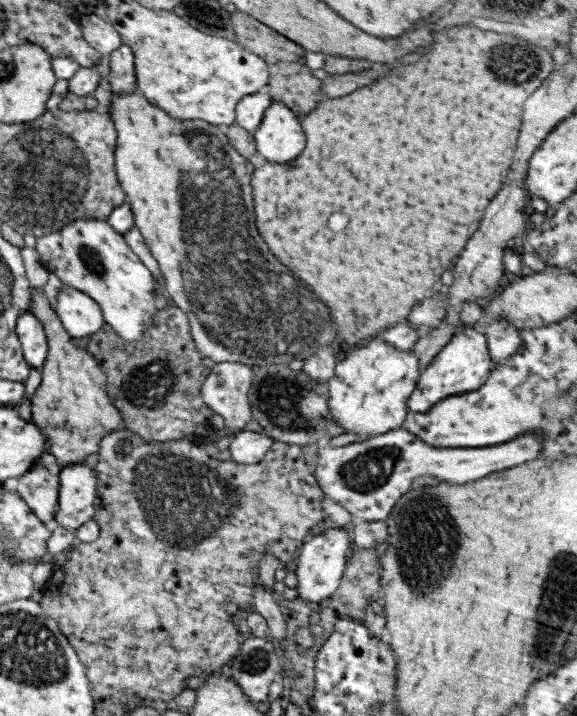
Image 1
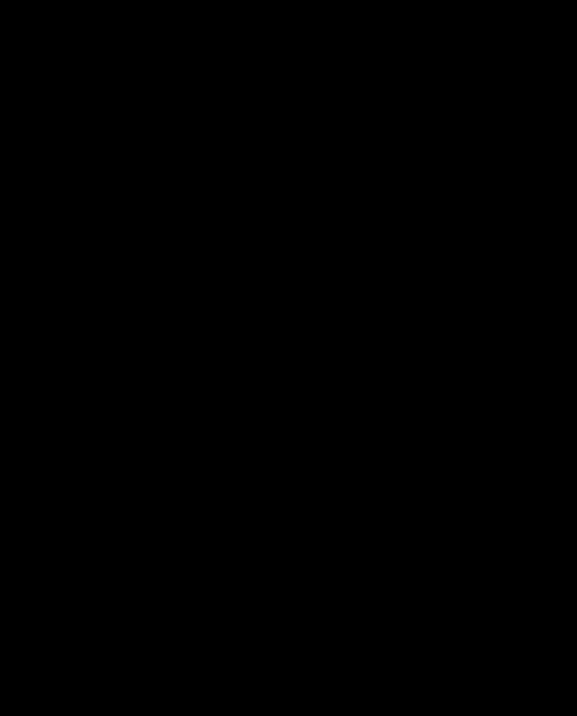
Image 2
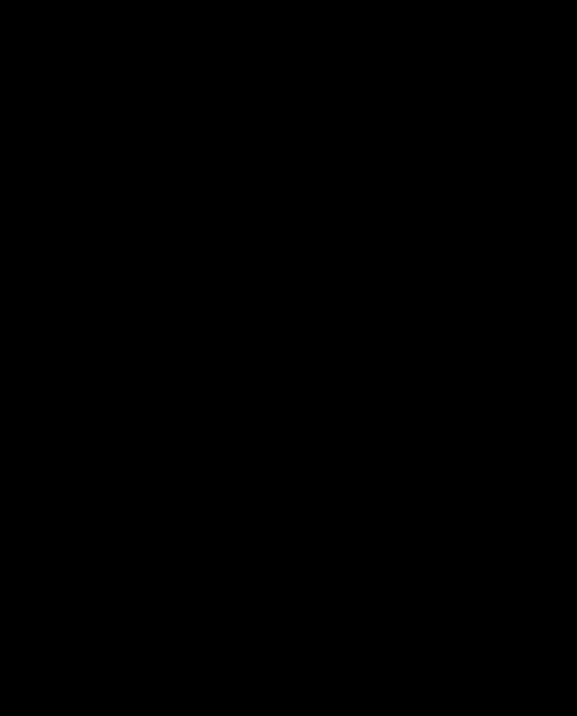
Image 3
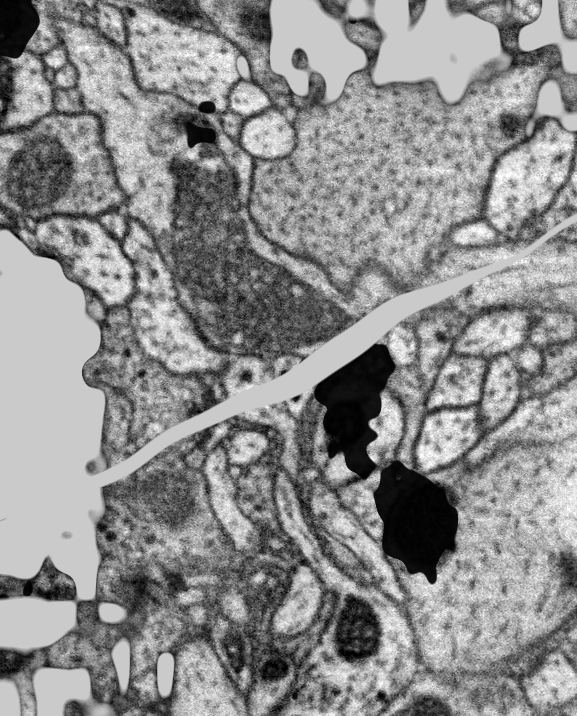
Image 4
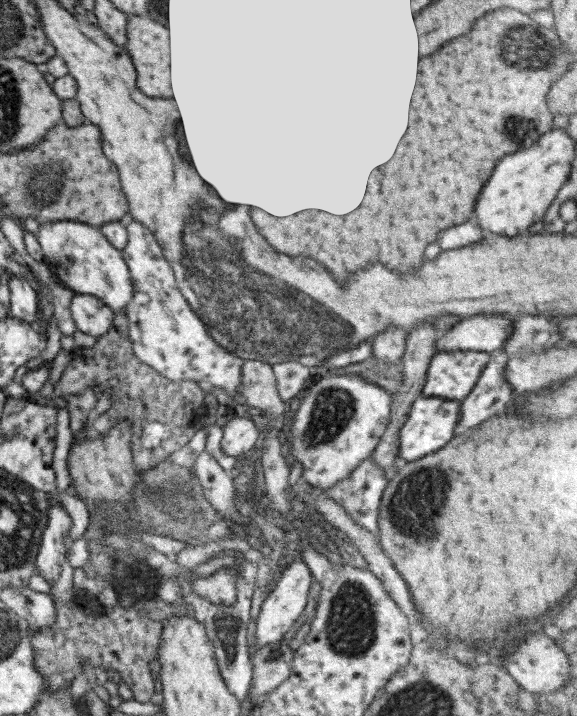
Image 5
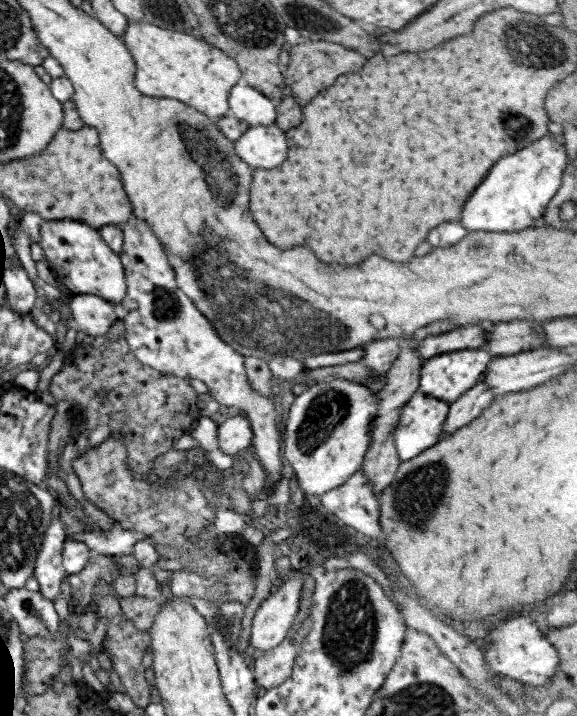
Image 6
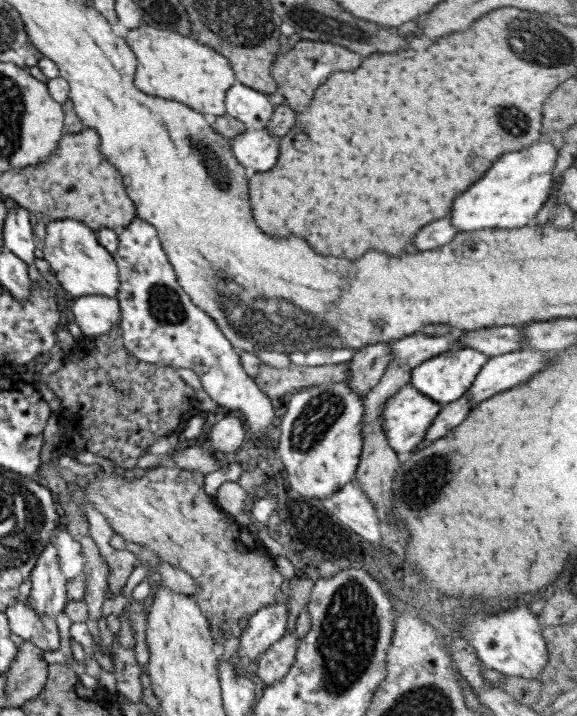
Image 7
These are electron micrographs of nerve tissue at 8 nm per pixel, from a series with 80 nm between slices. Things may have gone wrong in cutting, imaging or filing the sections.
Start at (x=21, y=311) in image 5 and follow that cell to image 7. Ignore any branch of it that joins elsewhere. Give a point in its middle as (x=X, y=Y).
(x=13, y=272)

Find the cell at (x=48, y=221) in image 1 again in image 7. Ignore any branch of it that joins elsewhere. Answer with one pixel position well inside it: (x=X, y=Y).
(x=76, y=184)

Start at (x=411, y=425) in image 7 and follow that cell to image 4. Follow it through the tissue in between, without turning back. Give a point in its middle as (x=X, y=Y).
(x=445, y=437)

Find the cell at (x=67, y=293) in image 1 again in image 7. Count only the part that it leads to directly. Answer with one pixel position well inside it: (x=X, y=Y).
(x=95, y=315)

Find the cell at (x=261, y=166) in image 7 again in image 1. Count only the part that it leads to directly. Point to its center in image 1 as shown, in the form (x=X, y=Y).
(x=280, y=138)

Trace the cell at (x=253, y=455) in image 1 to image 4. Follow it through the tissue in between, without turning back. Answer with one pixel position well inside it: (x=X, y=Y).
(x=246, y=447)

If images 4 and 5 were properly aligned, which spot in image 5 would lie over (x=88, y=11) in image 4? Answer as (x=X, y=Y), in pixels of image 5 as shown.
(x=92, y=19)

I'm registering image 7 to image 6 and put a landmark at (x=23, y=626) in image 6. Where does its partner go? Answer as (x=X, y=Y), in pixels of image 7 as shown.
(x=23, y=626)

